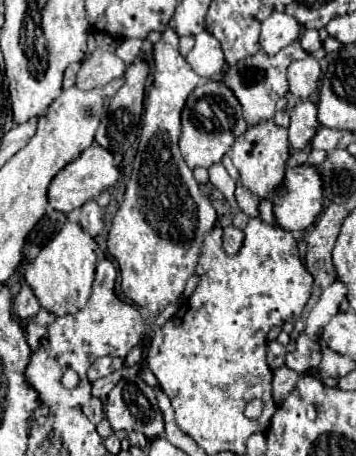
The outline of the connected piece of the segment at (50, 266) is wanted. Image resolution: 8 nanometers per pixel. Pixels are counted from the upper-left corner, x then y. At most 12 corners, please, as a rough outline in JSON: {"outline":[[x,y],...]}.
{"outline":[[77,223],[25,267],[39,305],[53,315],[85,307],[95,239]]}

